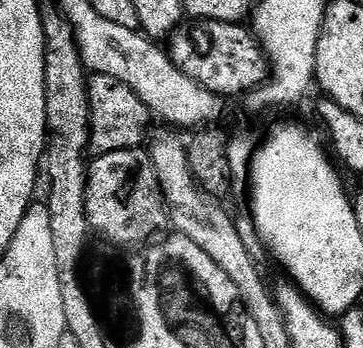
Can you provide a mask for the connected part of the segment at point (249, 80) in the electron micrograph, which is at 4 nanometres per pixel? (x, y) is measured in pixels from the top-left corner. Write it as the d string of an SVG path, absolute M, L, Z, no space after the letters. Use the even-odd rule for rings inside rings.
M205 21L202 28L204 28L204 49L199 49L192 42L192 33L187 27L175 29L166 38L168 58L174 63L174 67L178 67L178 71L182 71L182 75L190 75L194 83L206 87L206 91L216 94L221 99L236 96L239 98L252 89L259 89L269 80L268 57L263 47L243 24Z

